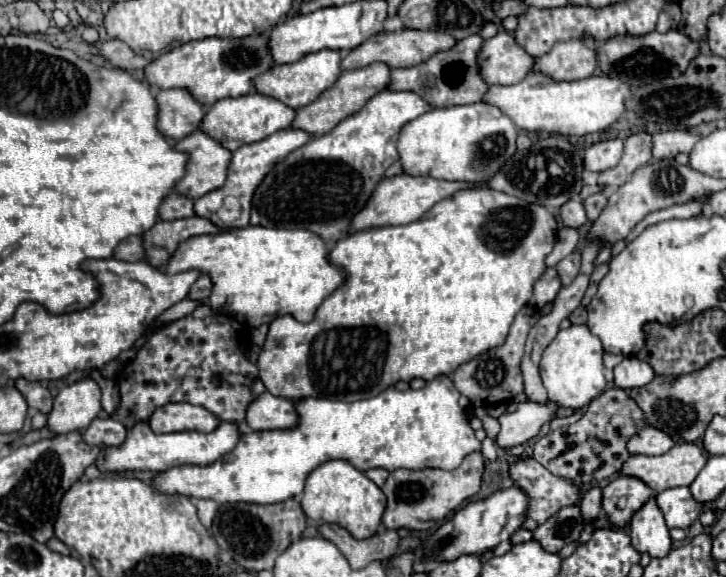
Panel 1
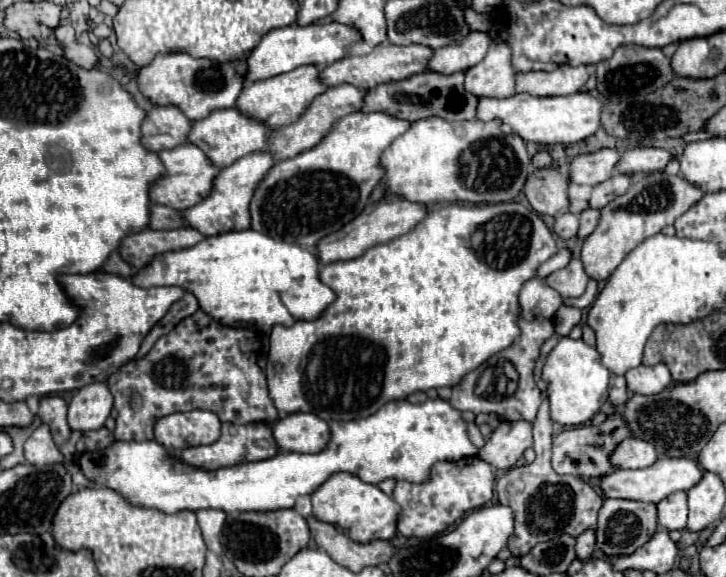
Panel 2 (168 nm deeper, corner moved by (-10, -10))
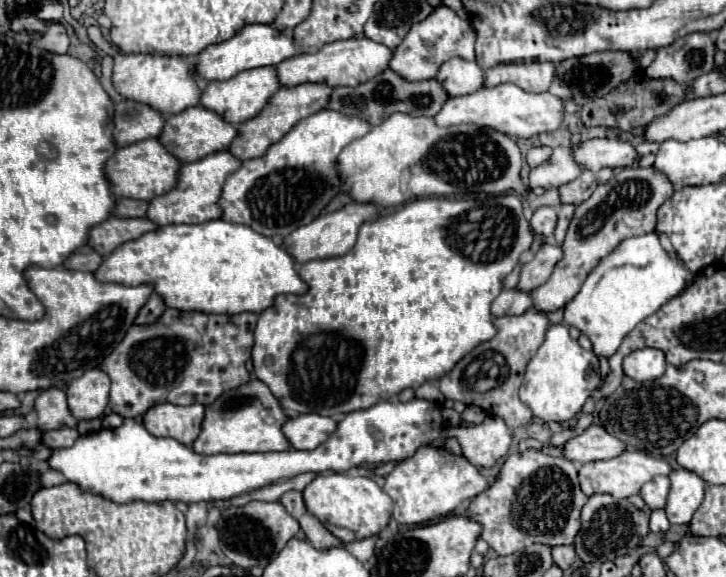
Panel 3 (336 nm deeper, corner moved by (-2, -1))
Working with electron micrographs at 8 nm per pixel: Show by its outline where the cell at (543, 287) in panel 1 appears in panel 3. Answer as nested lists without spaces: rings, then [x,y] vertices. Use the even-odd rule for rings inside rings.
[[[501,290],[501,294],[491,304],[491,314],[493,316],[505,316],[505,314],[519,316],[525,310],[529,310],[531,306],[533,306],[533,302],[531,302],[531,296],[527,292]]]

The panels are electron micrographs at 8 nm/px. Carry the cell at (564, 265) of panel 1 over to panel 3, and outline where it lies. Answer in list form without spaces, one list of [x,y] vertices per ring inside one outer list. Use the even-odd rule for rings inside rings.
[[[543,244],[535,258],[529,260],[527,264],[523,264],[521,274],[519,274],[519,282],[517,282],[517,290],[523,292],[531,292],[537,286],[545,284],[547,278],[553,272],[553,266],[563,258],[563,250],[555,244]]]

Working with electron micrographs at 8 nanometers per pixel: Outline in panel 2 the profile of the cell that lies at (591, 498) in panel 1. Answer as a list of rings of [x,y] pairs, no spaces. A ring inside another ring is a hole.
[[[595,529],[583,531],[583,535],[577,537],[575,549],[577,549],[577,557],[579,559],[589,559],[591,553],[593,553],[593,549],[595,549]]]

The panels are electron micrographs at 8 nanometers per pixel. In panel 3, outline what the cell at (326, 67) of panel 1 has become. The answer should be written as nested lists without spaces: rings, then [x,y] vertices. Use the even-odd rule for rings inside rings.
[[[261,66],[255,70],[243,70],[235,78],[229,78],[223,82],[209,82],[203,88],[203,98],[199,100],[199,104],[207,110],[215,110],[215,114],[223,114],[223,118],[227,118],[227,122],[237,126],[239,122],[245,122],[245,120],[251,120],[253,116],[257,116],[261,112],[261,108],[269,102],[269,98],[277,92],[277,88],[279,88],[279,80],[277,80],[275,68]]]

